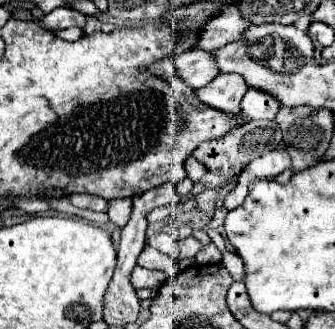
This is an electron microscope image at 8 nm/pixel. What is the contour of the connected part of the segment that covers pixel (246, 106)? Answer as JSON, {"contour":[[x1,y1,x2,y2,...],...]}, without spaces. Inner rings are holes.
{"contour":[[249,89,241,101,241,113,247,119,275,119,279,107,275,97,257,89]]}

